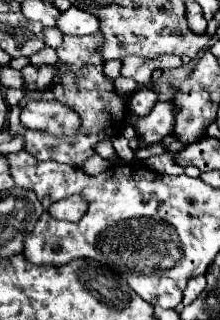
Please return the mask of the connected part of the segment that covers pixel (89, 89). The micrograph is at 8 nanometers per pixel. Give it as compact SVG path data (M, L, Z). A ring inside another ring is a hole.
M91 33L91 35L65 35L63 37L63 45L57 49L59 55L59 63L55 65L57 69L57 77L55 77L55 85L47 91L35 91L35 93L27 93L27 99L39 97L39 99L57 99L63 105L71 105L81 117L83 117L83 137L79 137L79 141L71 141L71 149L65 149L65 145L29 145L27 133L25 133L25 149L39 161L57 157L63 163L69 163L73 167L81 167L85 163L85 159L91 157L91 153L95 153L93 145L97 145L103 139L113 139L117 135L117 123L121 121L121 115L117 117L117 111L127 111L125 107L129 105L129 97L131 95L121 95L117 93L113 79L109 79L103 73L103 55L99 51L103 43L103 33ZM77 145L77 149L73 149Z

